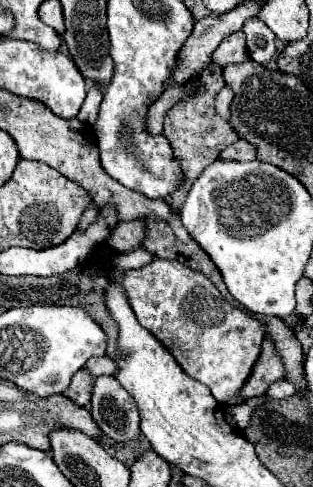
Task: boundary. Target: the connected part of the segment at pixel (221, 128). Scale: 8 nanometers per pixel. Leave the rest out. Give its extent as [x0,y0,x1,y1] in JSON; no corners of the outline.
[164,63,240,211]

